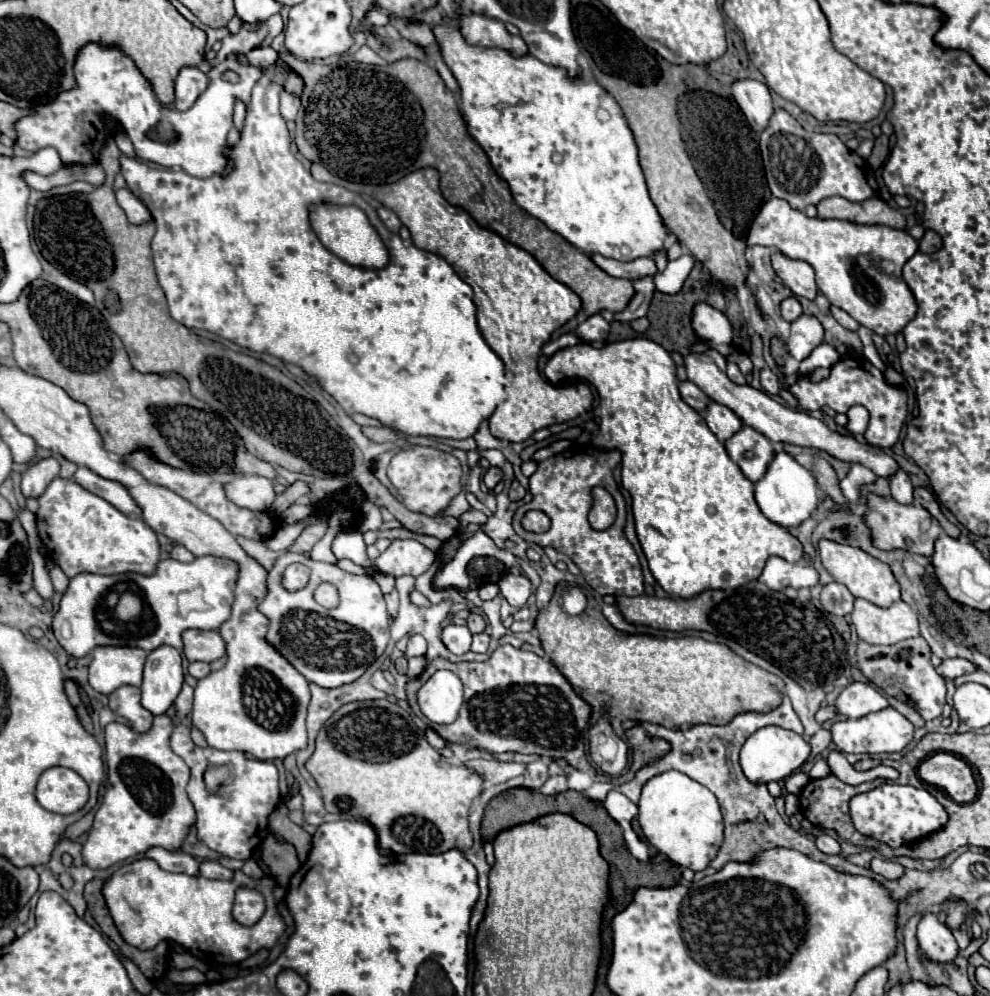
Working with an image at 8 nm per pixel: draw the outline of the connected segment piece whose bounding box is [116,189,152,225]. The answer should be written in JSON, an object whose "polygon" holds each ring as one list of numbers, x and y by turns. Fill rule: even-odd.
{"polygon":[[118,189,116,191,116,199,118,199,118,205,126,211,126,217,128,217,130,223,142,225,142,223,150,223,152,221,150,211,146,209,144,203,140,203,140,199,136,199,136,195,132,195,132,191]]}

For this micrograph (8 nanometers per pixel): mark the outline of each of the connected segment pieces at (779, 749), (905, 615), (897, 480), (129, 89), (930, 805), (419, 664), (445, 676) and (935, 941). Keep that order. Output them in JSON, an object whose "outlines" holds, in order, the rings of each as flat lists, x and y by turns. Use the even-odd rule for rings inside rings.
{"outlines":[[[762,727,754,735,750,735,748,741,744,743,740,751,740,765,750,781,768,783,790,777,790,773,794,773,808,757,810,757,810,745,802,735,782,727]],[[856,599,852,623,858,637,872,645,894,645,920,633,918,617,904,601,896,601,892,607,882,609,866,599]],[[896,471,894,475,890,475,888,483,890,483,890,495,898,503,912,503,912,489,914,487,904,471]],[[88,43,76,55,76,87,62,91,48,103,32,105,34,113,16,121,16,145,30,153,36,153,40,147,54,147,64,165,92,165,98,163,100,151,112,135,110,121,114,121,130,137,136,157,142,161,158,163,162,167,182,167,194,177,222,173,226,167,222,147,234,124,234,101,236,97,248,101,254,83,262,75,262,69,242,65,234,55,228,57,228,69,210,69,210,85,194,105,187,111,172,111,156,99,148,79,144,79,132,57,120,47],[228,69,236,71,240,81,224,83,220,75]],[[890,781,878,785,868,793,854,795,850,799,850,811,852,811,852,823,862,835,886,843,888,847,912,845,940,831,948,823,948,813,928,789,898,785]],[[414,657,408,661,408,677,414,679,422,673,422,669,426,667,426,657]],[[436,671,418,689,420,711,434,723,452,723,462,705,462,683,452,671]],[[926,913,920,919,918,943,922,953,932,961,952,961,958,953,958,943,952,931,948,931,948,927,944,927,944,921,934,913]]]}

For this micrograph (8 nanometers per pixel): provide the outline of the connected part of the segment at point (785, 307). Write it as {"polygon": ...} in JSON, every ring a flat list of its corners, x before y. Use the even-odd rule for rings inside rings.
{"polygon":[[786,297,786,299,780,303,780,315,782,315,782,319,786,319,786,321,798,319,798,317,802,315,802,307,800,307,798,299,796,299,796,297]]}

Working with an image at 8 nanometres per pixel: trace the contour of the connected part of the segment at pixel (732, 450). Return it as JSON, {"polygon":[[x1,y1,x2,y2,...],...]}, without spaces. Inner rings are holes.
{"polygon":[[744,425,736,435,726,439,724,447,730,459,754,483,764,475,768,463,774,457,774,447,770,439,766,439,762,433,758,433,748,425]]}

